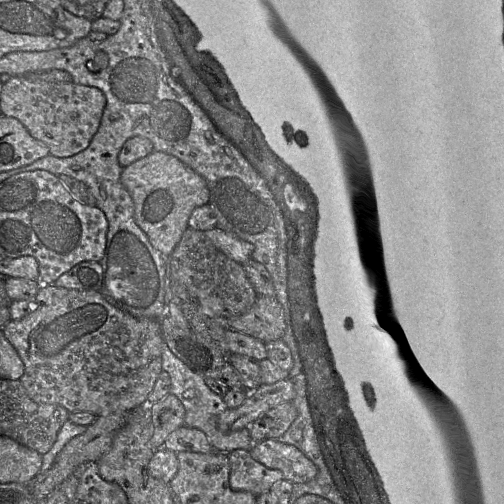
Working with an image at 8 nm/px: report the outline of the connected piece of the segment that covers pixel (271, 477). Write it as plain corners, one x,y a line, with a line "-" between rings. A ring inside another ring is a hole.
247,450
231,451
228,460
229,485
233,491
250,492
257,497
270,491
275,483
283,479
281,471
269,469
255,461

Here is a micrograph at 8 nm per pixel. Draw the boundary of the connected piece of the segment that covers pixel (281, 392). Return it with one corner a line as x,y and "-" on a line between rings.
283,379
273,384
261,384
247,391
247,398
241,406
227,408
216,418
217,428
224,433
248,428
255,420
277,405
291,402
295,396
293,382

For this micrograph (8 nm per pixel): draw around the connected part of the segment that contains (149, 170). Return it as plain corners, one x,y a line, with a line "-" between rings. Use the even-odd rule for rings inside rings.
158,151
121,169
120,181
134,205
134,220
151,245
169,259
188,228
192,211
209,202
209,190
203,177
176,157

